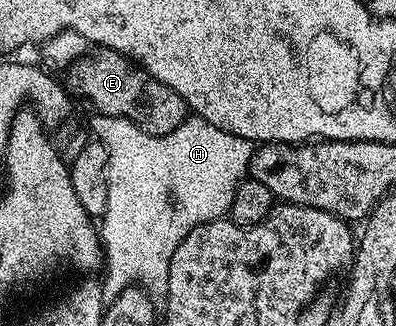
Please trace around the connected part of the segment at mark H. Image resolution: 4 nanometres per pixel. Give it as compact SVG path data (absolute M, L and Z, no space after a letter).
M195 115L189 116L176 130L170 131L165 137L152 137L146 131L142 131L134 123L130 123L121 117L101 117L93 116L92 129L95 136L110 151L110 199L106 199L106 211L98 225L98 232L104 247L104 262L108 274L102 277L103 284L116 285L115 287L132 287L136 286L144 290L145 293L153 298L163 298L168 291L168 272L170 271L170 259L174 251L178 251L178 243L186 239L186 235L194 227L198 227L207 221L219 221L232 208L234 191L240 186L241 181L248 177L248 164L254 152L253 142L242 139L238 135L230 135L230 131L222 131L214 127L214 123L206 123L200 117Z

